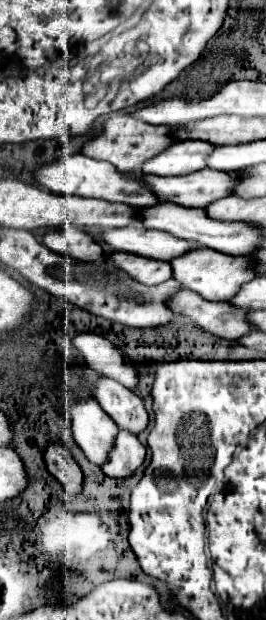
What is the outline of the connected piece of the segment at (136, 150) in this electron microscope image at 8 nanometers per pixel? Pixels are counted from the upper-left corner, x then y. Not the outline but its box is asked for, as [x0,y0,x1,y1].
[81,112,177,172]

